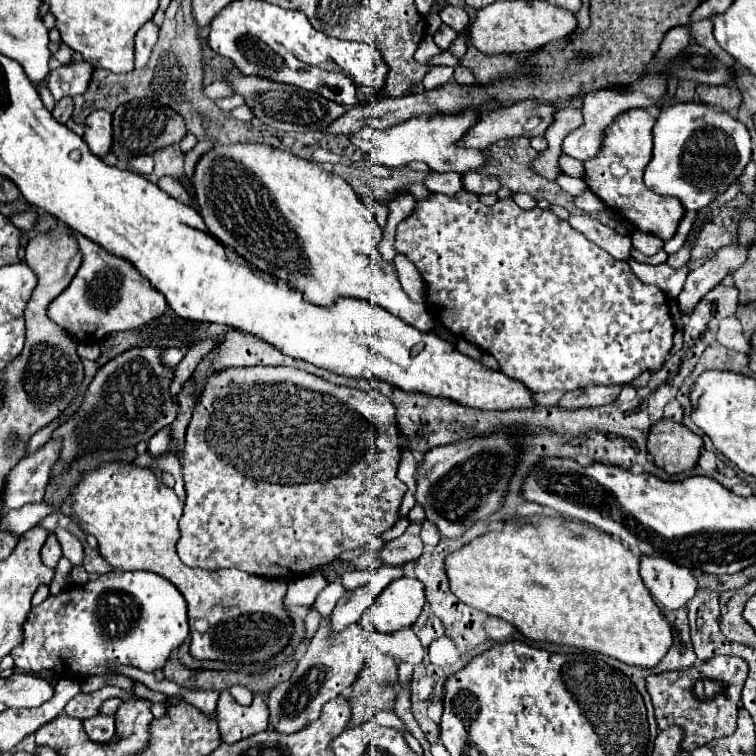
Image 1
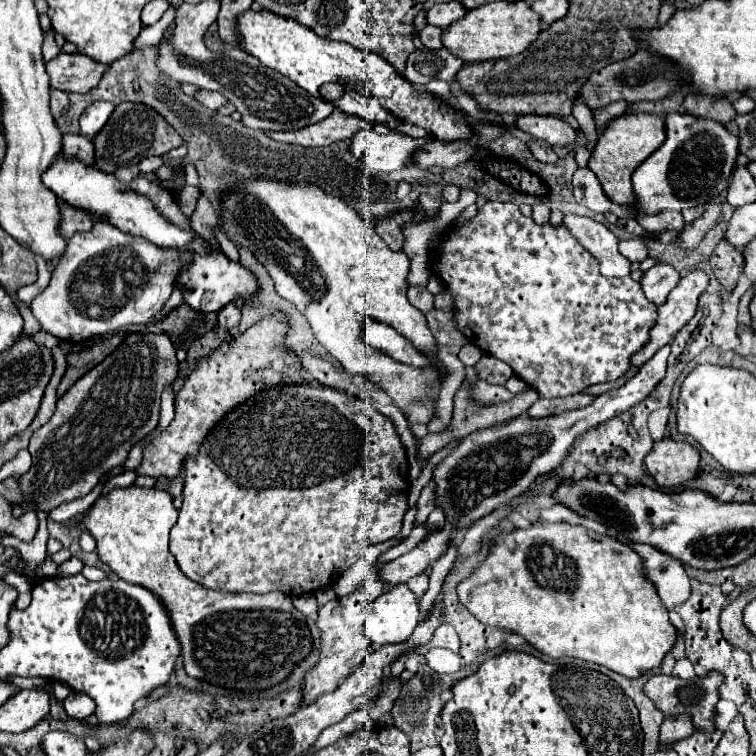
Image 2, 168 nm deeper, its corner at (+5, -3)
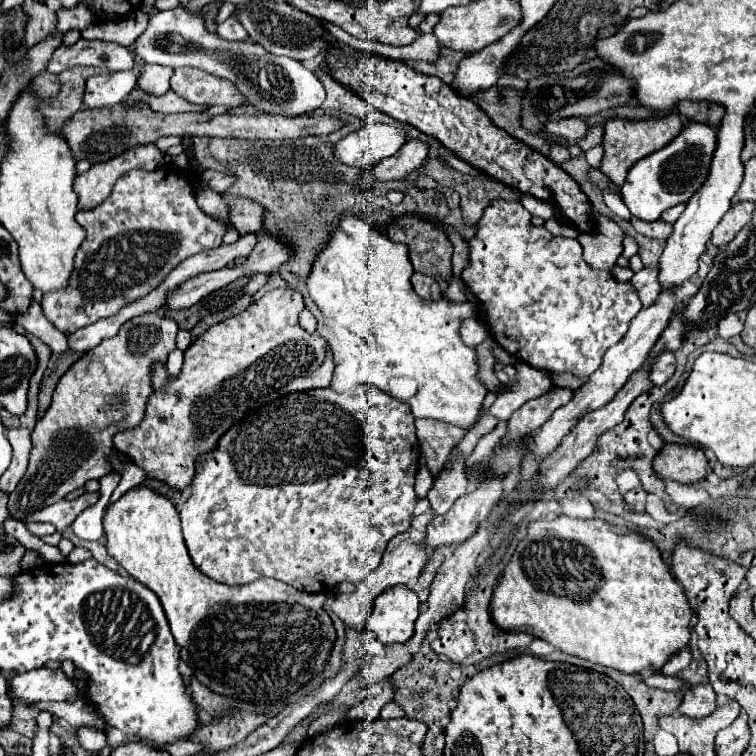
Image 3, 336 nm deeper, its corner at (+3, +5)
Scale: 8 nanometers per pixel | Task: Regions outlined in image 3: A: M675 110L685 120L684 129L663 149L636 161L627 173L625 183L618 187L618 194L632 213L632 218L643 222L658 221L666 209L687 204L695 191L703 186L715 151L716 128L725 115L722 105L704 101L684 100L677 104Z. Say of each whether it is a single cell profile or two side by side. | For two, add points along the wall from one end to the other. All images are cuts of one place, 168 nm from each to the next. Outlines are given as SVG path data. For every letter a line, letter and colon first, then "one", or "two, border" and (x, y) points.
A: two, border (685, 122), (702, 122), (715, 128)

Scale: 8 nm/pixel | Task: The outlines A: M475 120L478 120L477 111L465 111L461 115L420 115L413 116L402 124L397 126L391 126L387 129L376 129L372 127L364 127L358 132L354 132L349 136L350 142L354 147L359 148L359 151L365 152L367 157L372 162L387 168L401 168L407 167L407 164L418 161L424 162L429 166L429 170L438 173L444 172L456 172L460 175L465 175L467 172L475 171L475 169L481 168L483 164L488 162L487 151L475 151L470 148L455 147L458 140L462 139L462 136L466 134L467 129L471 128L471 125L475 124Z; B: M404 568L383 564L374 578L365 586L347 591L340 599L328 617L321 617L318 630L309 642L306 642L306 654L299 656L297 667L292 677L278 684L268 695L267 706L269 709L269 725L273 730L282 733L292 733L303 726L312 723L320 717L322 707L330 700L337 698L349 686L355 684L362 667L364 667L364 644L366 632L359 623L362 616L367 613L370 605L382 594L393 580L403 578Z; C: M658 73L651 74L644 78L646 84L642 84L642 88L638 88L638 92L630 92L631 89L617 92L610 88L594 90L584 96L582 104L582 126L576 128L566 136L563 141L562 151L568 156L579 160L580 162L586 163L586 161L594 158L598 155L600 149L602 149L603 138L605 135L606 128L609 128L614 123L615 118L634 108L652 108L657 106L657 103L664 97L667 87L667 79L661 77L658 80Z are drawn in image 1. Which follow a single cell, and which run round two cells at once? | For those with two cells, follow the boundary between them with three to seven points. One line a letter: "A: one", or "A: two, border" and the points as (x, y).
A: one
B: two, border (331, 615), (330, 626), (334, 632), (339, 631), (349, 623), (358, 622)
C: one

